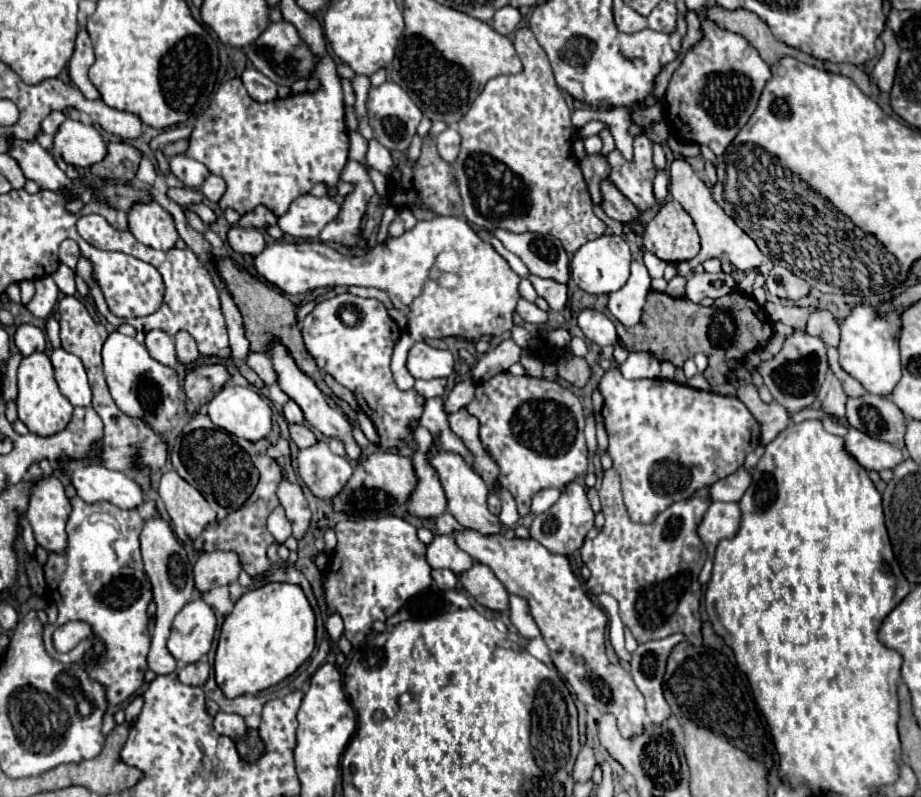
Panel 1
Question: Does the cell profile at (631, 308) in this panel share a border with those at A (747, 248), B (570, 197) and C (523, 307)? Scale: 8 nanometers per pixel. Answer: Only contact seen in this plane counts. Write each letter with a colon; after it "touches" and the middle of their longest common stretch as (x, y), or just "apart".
A: apart
B: apart
C: apart

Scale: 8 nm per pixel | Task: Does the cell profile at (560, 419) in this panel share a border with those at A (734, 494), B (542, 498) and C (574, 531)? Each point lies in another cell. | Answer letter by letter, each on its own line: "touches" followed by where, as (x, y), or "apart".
A: apart
B: touches (539, 491)
C: touches (570, 481)

